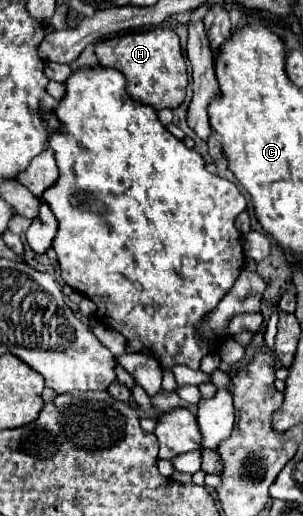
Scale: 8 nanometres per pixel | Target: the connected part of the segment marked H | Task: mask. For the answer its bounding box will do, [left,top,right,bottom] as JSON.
[94,27,188,109]

